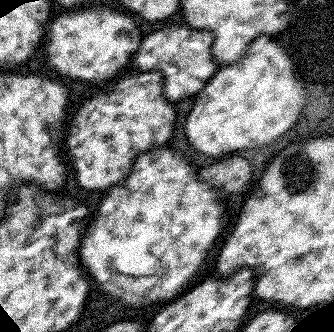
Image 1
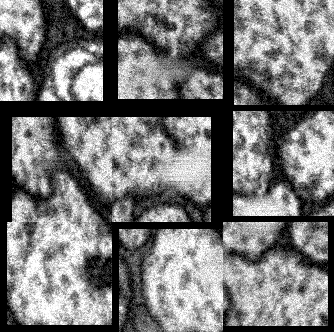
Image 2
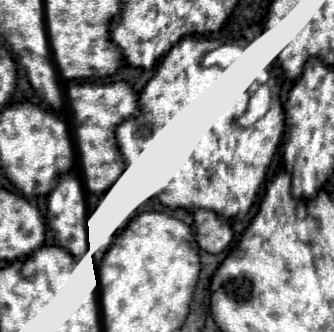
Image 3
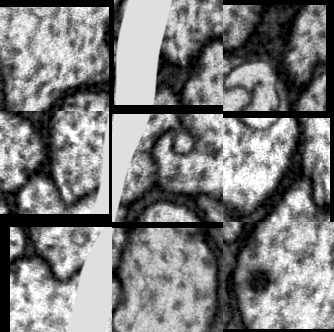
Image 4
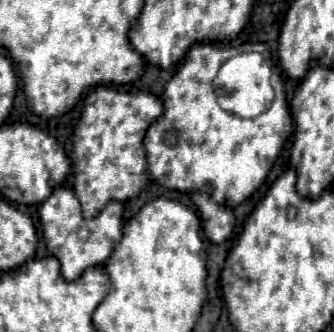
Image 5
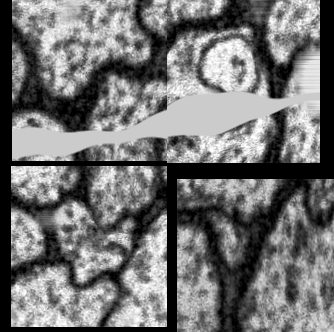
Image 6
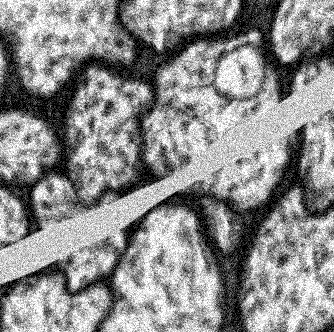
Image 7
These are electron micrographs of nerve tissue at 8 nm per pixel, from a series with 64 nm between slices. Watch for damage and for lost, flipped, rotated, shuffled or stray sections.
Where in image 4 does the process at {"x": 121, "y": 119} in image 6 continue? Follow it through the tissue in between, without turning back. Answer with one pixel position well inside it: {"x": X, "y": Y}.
{"x": 91, "y": 151}

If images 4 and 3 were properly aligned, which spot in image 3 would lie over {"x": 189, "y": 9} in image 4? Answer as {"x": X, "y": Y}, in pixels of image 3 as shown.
{"x": 158, "y": 12}

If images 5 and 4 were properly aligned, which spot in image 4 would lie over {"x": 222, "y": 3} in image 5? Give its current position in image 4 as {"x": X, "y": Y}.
{"x": 224, "y": 10}

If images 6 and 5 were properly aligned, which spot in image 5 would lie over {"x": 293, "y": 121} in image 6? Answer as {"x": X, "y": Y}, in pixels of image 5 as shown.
{"x": 307, "y": 121}

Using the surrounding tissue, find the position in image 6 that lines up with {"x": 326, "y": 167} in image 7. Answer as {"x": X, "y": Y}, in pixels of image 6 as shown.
{"x": 306, "y": 155}

